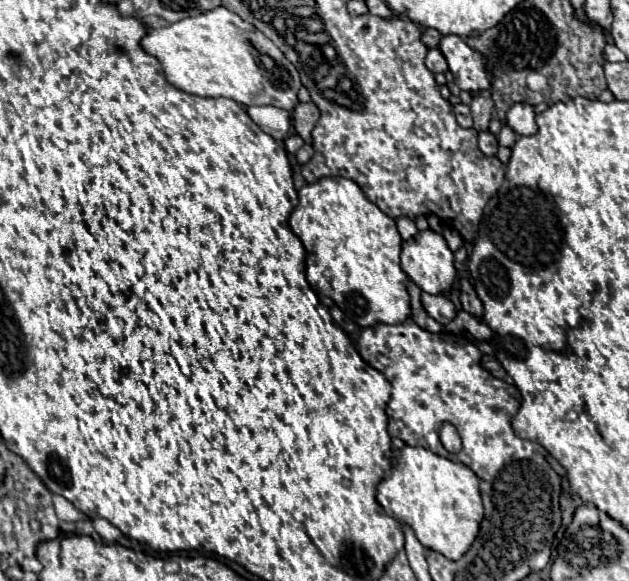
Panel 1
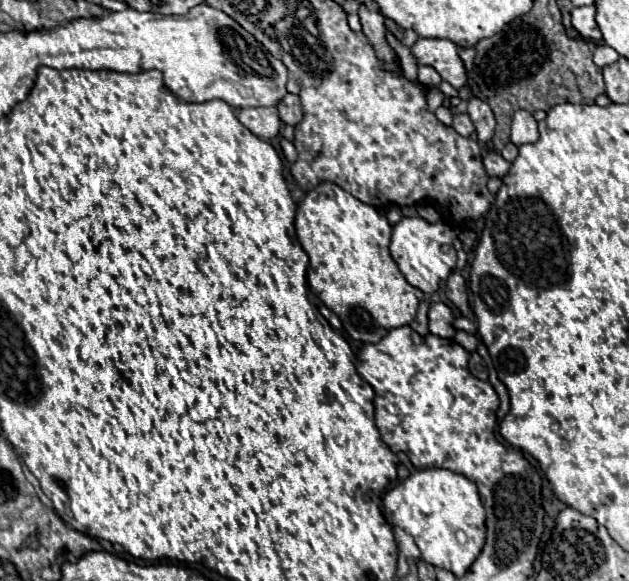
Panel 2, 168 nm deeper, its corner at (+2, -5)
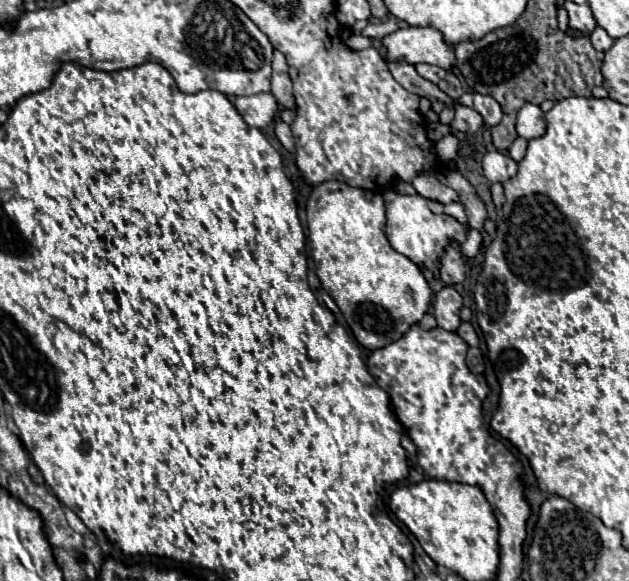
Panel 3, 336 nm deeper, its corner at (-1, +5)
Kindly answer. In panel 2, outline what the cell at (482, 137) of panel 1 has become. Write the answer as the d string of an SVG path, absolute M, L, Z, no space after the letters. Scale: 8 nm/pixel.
M488 151L486 155L484 155L484 167L486 167L486 173L490 175L490 177L504 177L506 173L508 173L508 169L510 169L510 163L498 153L498 151Z

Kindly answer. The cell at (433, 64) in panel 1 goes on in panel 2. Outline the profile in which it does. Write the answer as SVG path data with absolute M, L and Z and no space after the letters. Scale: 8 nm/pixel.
M418 65L418 81L424 83L426 87L438 87L442 77L438 75L438 71L434 67L428 65Z

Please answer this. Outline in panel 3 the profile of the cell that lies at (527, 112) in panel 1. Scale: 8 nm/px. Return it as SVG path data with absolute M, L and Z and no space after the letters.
M527 103L517 115L517 133L523 139L535 139L543 137L545 133L545 115L539 105Z

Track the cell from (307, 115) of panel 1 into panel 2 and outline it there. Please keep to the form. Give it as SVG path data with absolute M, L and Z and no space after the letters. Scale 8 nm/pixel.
M286 95L282 99L282 103L278 105L278 111L280 111L280 119L286 123L286 125L296 125L300 123L300 119L304 117L304 109L302 109L302 103L300 103L300 97L298 95Z

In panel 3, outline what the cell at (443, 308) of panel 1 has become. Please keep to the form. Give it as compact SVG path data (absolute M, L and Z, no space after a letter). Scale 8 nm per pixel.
M443 287L435 295L435 303L433 303L437 325L443 327L445 331L457 331L457 327L461 325L461 319L459 319L461 307L463 307L461 295L453 287Z

